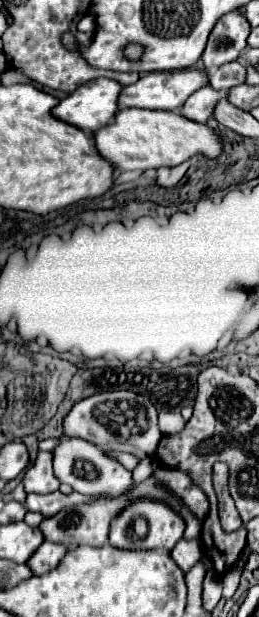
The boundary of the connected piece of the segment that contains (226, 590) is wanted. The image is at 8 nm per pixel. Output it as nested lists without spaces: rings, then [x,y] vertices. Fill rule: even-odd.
[[[229,570],[223,578],[223,598],[229,600],[237,588],[239,588],[239,578],[241,578],[241,572],[239,570]]]

